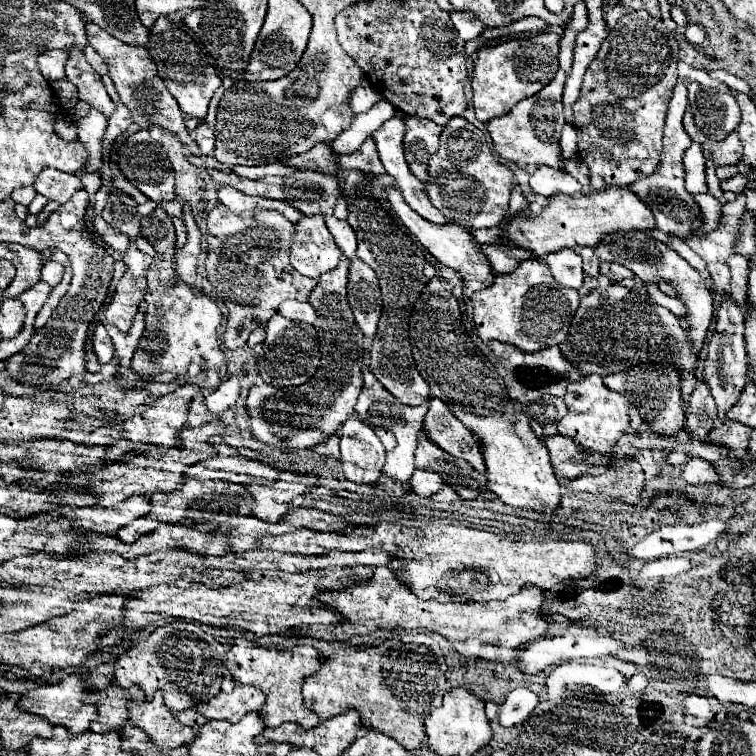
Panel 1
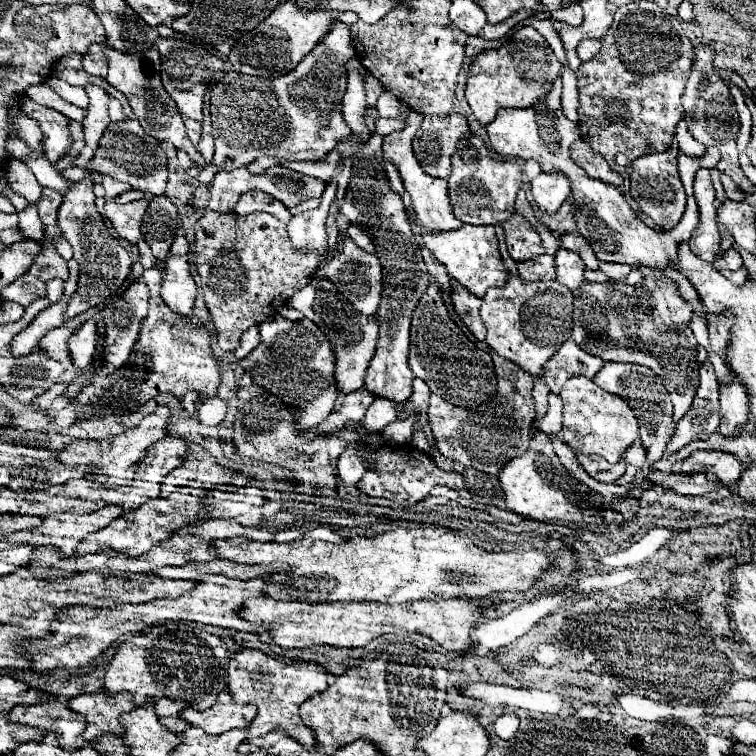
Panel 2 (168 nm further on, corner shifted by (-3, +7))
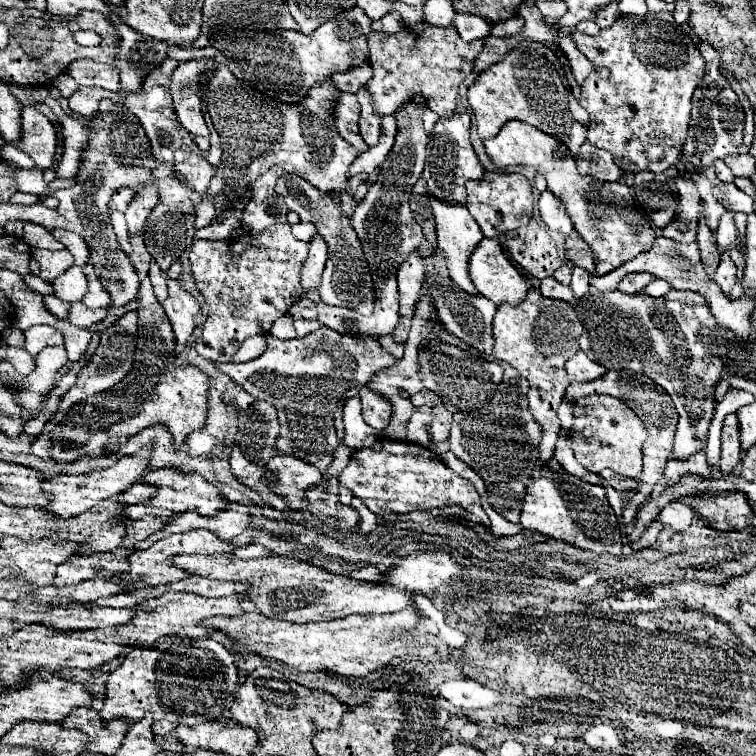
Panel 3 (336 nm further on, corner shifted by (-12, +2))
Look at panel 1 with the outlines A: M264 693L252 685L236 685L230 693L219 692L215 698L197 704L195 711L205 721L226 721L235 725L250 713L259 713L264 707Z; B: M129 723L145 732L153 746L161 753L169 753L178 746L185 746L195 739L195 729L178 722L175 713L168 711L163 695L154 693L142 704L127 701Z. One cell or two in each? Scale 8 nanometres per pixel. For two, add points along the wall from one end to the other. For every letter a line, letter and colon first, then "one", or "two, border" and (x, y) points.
A: one
B: one

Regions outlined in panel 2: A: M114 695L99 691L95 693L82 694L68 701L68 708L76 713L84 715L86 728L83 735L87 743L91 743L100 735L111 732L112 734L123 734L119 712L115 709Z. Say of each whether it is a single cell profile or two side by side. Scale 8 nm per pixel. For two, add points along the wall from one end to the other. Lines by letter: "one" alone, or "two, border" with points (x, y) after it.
A: one

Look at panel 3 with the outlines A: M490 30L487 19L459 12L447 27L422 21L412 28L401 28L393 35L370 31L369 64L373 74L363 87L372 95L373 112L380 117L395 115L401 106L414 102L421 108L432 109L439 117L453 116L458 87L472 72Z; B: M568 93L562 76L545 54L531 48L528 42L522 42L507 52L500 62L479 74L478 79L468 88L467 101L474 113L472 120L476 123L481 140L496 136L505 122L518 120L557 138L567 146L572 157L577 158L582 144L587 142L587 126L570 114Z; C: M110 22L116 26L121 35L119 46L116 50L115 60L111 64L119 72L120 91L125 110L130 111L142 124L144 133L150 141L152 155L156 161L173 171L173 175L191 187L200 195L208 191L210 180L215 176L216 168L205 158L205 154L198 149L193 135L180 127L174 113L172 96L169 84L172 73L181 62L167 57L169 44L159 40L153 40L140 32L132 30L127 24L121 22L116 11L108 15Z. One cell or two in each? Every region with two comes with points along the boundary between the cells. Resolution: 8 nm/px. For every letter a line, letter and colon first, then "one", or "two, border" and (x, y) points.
A: two, border (451, 26), (466, 41), (483, 40)
B: one
C: two, border (166, 56), (143, 80), (139, 92), (129, 92), (123, 96)

